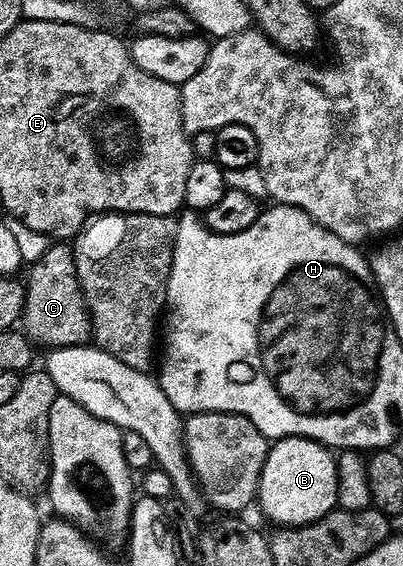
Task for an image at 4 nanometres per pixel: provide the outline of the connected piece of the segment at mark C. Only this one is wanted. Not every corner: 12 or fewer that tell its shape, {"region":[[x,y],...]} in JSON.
{"region":[[72,245],[25,276],[21,328],[47,350],[87,344],[91,315]]}

